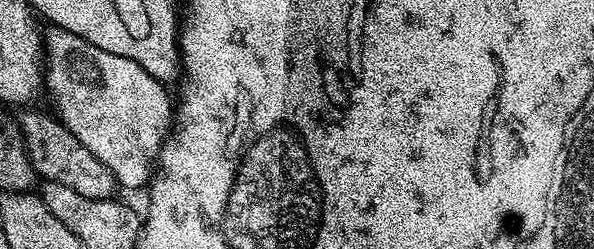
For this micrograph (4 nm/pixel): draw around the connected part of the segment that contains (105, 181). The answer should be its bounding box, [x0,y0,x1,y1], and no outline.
[18,110,118,200]

